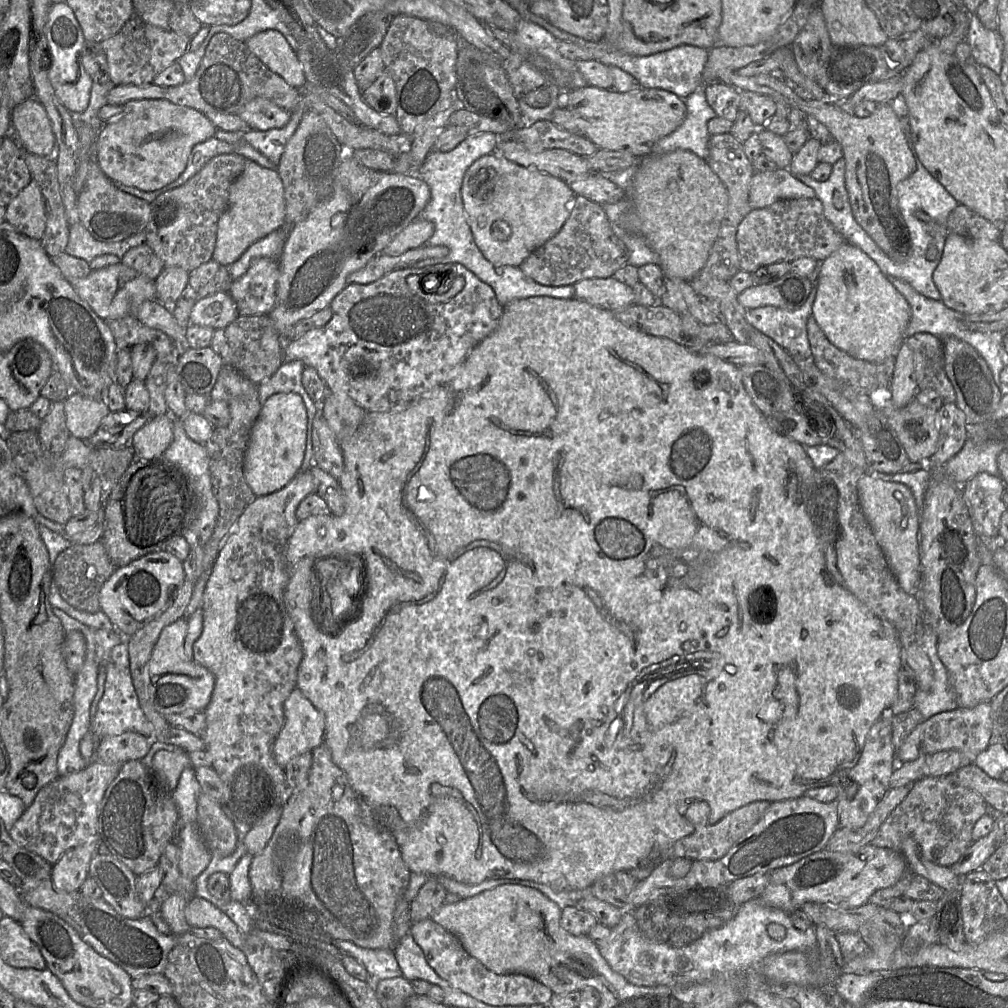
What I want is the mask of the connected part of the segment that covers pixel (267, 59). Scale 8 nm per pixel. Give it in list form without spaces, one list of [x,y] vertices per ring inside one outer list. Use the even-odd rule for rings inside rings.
[[[265,30],[244,42],[270,70],[289,85],[302,88],[307,80],[297,54],[277,30]]]

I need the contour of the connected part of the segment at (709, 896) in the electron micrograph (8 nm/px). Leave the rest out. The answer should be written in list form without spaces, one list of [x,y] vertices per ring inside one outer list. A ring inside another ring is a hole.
[[[693,884],[675,888],[642,904],[633,911],[633,916],[647,940],[681,948],[729,922],[738,913],[740,906],[731,898],[727,885]]]

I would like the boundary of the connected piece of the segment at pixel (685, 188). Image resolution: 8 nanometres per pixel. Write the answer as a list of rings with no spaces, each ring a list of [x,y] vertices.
[[[675,150],[661,155],[650,155],[640,159],[627,197],[629,197],[633,202],[633,208],[624,217],[624,227],[629,232],[643,237],[651,249],[658,254],[660,259],[659,266],[661,267],[665,277],[681,279],[686,282],[691,281],[704,268],[710,255],[712,246],[718,236],[721,222],[728,208],[728,192],[719,177],[712,171],[706,160],[700,158],[690,151]]]

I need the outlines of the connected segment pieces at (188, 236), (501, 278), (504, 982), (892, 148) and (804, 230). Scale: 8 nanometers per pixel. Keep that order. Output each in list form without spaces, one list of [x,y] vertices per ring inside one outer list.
[[[238,153],[217,155],[186,183],[160,194],[151,203],[145,242],[165,267],[177,266],[192,272],[212,260],[219,218],[228,207],[230,186],[243,172],[246,161]]]
[[[493,132],[471,135],[450,151],[441,152],[433,149],[421,166],[418,176],[428,184],[431,198],[416,219],[425,219],[434,224],[434,233],[425,245],[446,246],[449,249],[449,253],[441,258],[441,263],[430,263],[430,266],[449,263],[462,264],[481,281],[491,286],[502,305],[516,299],[534,296],[573,298],[575,294],[574,285],[546,286],[526,276],[519,266],[505,265],[496,267],[483,255],[475,243],[462,201],[463,178],[466,170],[475,160],[496,152],[498,141],[499,136]]]
[[[427,918],[411,925],[411,934],[422,949],[429,966],[454,988],[492,1006],[544,1004],[553,992],[539,981],[523,974],[496,974],[471,956],[459,939],[440,924]]]
[[[731,72],[720,75],[718,81],[729,84],[739,91],[751,91],[771,97],[815,117],[827,127],[833,140],[842,148],[845,159],[845,187],[852,213],[857,223],[876,245],[893,261],[902,263],[912,252],[909,231],[898,206],[898,184],[916,170],[910,146],[899,118],[890,103],[878,103],[877,109],[868,117],[857,117],[840,108],[837,102],[803,100],[796,95],[784,78],[772,74],[745,77]]]
[[[816,197],[781,200],[766,208],[753,209],[739,224],[736,240],[740,269],[752,274],[761,267],[777,262],[791,263],[792,261],[802,257],[824,261],[846,242],[846,239],[838,233],[826,219],[822,202]]]

